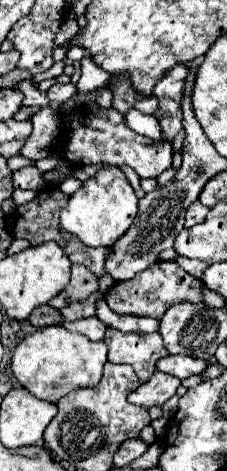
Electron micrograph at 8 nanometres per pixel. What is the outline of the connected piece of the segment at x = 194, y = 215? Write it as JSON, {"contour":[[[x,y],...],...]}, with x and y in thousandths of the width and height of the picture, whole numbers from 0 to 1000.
{"contour":[[[877,425],[850,429],[850,433],[824,442],[824,450],[815,450],[815,484],[841,484],[841,480],[877,476],[885,467],[903,467],[912,450],[921,450],[921,442],[912,442],[912,437],[885,437]]]}

